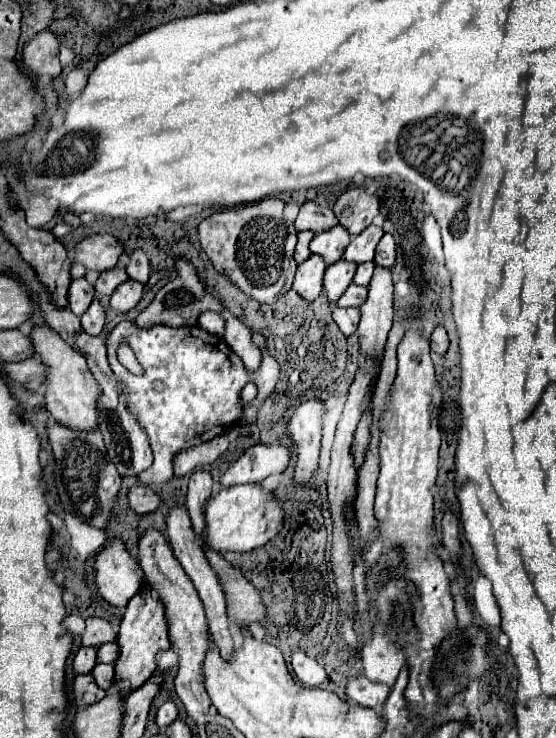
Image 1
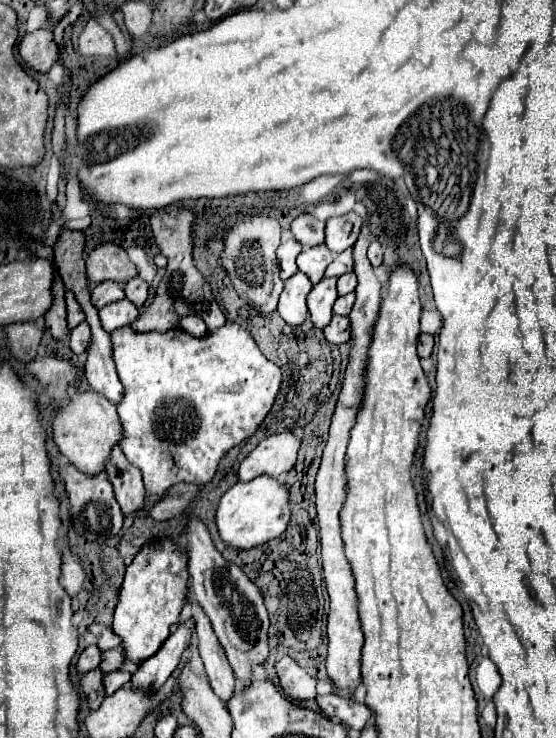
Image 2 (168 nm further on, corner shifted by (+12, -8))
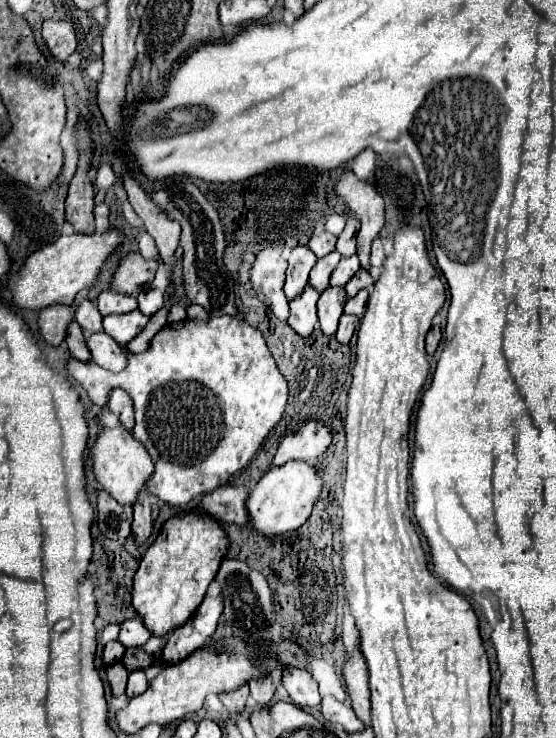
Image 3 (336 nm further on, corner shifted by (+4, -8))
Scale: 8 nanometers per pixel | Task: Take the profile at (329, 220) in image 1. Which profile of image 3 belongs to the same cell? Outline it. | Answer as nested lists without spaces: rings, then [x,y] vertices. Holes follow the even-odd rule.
[[[322,230],[322,232],[312,234],[312,238],[310,238],[310,242],[308,242],[308,248],[310,248],[318,258],[322,258],[322,256],[326,256],[326,254],[330,254],[330,252],[334,250],[334,244],[336,244],[336,236],[330,234],[330,232],[326,232],[326,230]]]

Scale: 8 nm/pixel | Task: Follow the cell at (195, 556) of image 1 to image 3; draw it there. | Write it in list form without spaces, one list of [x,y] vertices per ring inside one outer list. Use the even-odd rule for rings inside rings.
[[[242,684],[240,688],[236,688],[236,690],[232,690],[232,692],[222,692],[222,694],[220,694],[222,704],[224,704],[230,712],[242,710],[246,698],[248,698],[248,684]]]

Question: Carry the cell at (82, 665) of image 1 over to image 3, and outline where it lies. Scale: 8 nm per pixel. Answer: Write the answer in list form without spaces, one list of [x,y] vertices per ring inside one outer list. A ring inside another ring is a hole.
[[[108,642],[106,646],[104,646],[104,652],[102,652],[102,660],[104,660],[104,664],[106,666],[110,666],[110,664],[116,664],[116,662],[120,662],[120,656],[124,654],[124,646],[120,644],[120,642]]]

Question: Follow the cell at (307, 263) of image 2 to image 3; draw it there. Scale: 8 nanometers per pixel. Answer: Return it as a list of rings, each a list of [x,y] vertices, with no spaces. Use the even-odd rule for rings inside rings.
[[[334,250],[330,254],[326,254],[324,258],[318,258],[318,262],[314,264],[314,268],[310,270],[310,284],[318,290],[318,292],[324,292],[328,288],[328,280],[330,280],[330,274],[332,270],[336,268],[336,264],[340,262],[340,252]]]

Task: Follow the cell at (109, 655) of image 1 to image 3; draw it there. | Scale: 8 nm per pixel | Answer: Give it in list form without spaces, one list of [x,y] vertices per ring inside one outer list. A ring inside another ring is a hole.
[[[126,648],[126,652],[124,652],[124,656],[122,656],[120,662],[124,664],[124,668],[128,672],[132,672],[132,670],[140,670],[140,668],[150,666],[152,660],[154,658],[150,654],[146,654],[142,648]]]

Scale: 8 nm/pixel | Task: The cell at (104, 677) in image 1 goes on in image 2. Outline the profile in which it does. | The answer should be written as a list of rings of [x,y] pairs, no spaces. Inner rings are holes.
[[[116,670],[116,672],[106,674],[106,676],[104,676],[106,694],[110,696],[110,694],[114,694],[118,688],[122,688],[122,686],[130,680],[130,676],[128,676],[128,674],[130,674],[130,672],[126,672],[126,670]]]

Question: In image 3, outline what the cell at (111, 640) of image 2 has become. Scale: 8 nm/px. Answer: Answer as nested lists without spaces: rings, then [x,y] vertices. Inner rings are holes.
[[[132,618],[132,620],[124,620],[120,624],[120,636],[118,642],[126,648],[130,646],[142,646],[152,634],[146,630],[146,626],[142,624],[140,618]]]

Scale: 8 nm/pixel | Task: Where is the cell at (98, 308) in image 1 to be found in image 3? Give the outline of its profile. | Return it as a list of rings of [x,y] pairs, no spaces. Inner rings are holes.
[[[96,332],[96,334],[88,336],[86,344],[90,348],[92,360],[96,364],[100,364],[102,368],[120,372],[126,366],[126,356],[124,356],[120,344],[116,344],[116,340],[112,340],[106,332]]]

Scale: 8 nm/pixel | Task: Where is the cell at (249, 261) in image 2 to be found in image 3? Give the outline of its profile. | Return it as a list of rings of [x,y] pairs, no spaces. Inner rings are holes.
[[[270,244],[256,254],[256,260],[250,268],[250,282],[256,290],[256,296],[270,306],[278,320],[288,318],[288,298],[284,294],[284,272],[286,258],[284,248],[278,244]]]

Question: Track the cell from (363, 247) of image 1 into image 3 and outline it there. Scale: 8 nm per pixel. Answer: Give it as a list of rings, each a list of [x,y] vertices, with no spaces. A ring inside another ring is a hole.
[[[350,256],[350,258],[342,258],[340,264],[336,266],[336,270],[332,272],[332,278],[330,278],[330,284],[332,286],[346,286],[346,282],[360,270],[360,262],[358,262],[358,256]]]

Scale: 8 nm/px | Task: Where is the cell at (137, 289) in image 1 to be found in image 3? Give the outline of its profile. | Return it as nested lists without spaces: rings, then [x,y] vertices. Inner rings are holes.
[[[132,310],[126,314],[112,314],[104,316],[104,332],[110,334],[118,344],[128,344],[148,322],[150,318],[144,316],[140,310]]]

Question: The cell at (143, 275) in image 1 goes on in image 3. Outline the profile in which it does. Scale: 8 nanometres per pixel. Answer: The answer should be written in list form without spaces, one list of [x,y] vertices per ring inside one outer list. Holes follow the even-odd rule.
[[[148,286],[148,288],[144,288],[144,292],[138,294],[138,310],[144,312],[146,316],[152,316],[162,306],[164,306],[164,292],[162,290]]]

